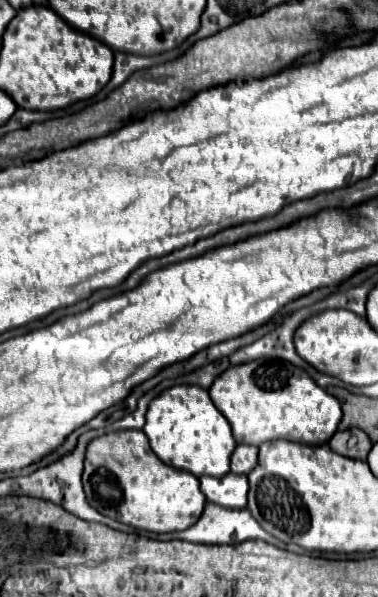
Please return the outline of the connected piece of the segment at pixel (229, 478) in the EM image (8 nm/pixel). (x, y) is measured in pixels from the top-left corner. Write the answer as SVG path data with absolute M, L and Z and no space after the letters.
M225 474L223 478L199 478L201 492L209 502L215 502L223 508L245 508L247 506L247 478L239 474Z

